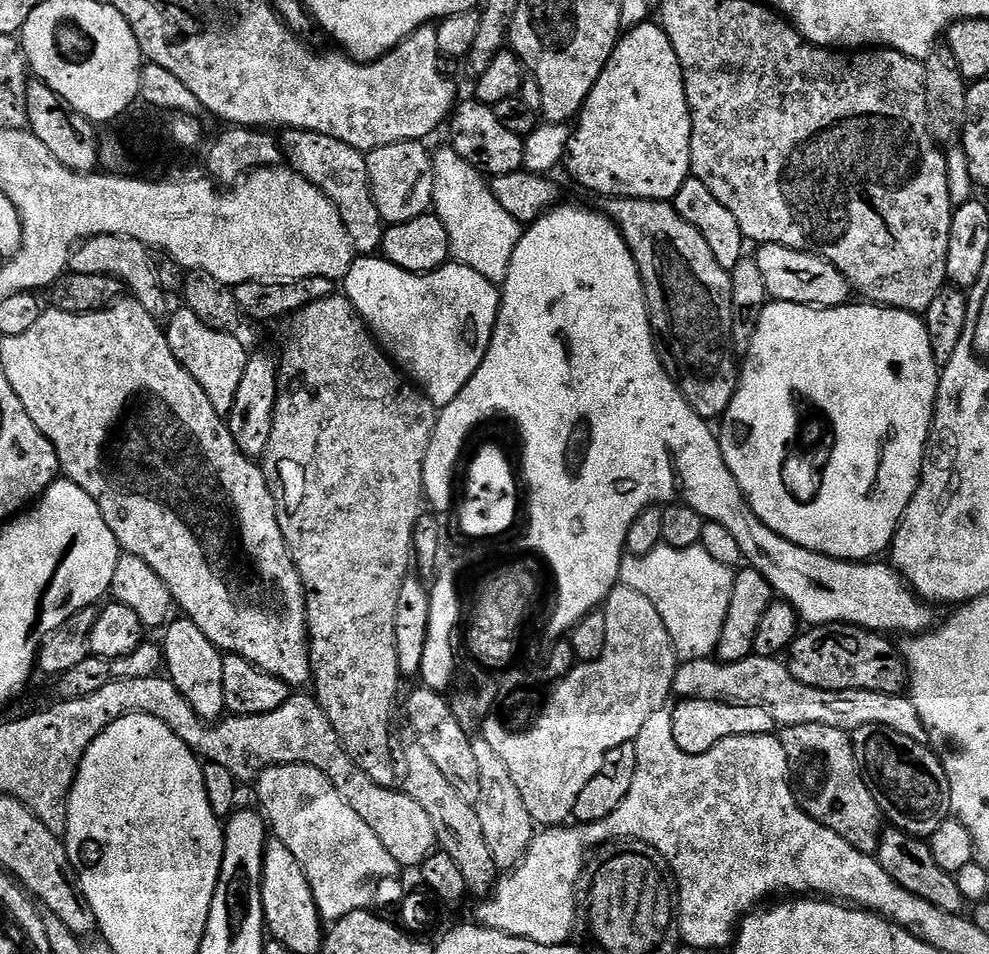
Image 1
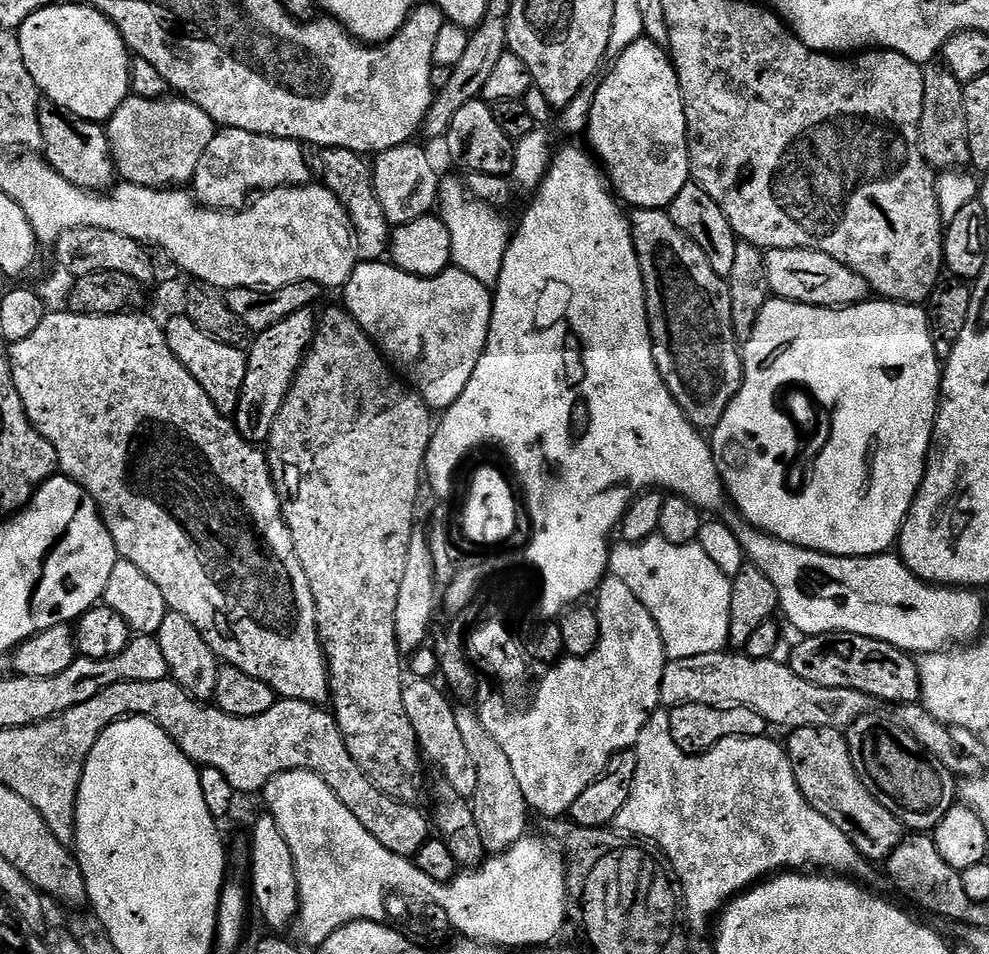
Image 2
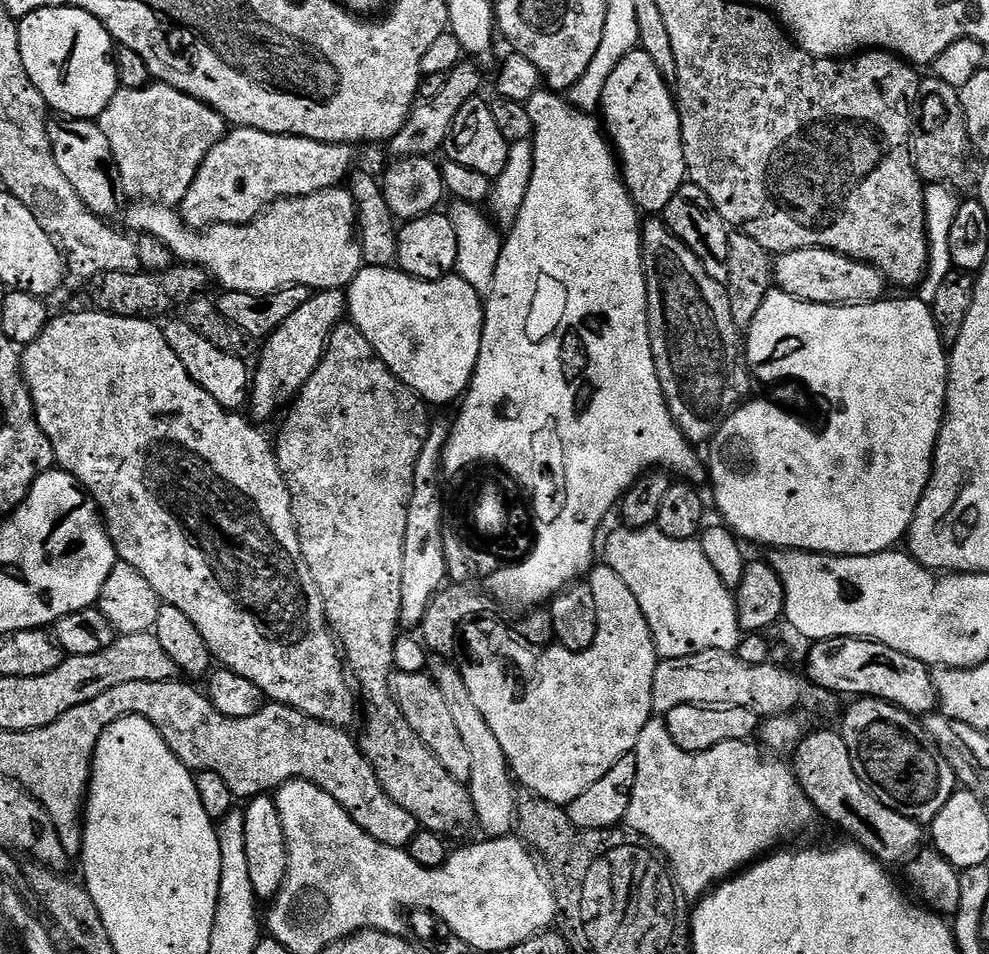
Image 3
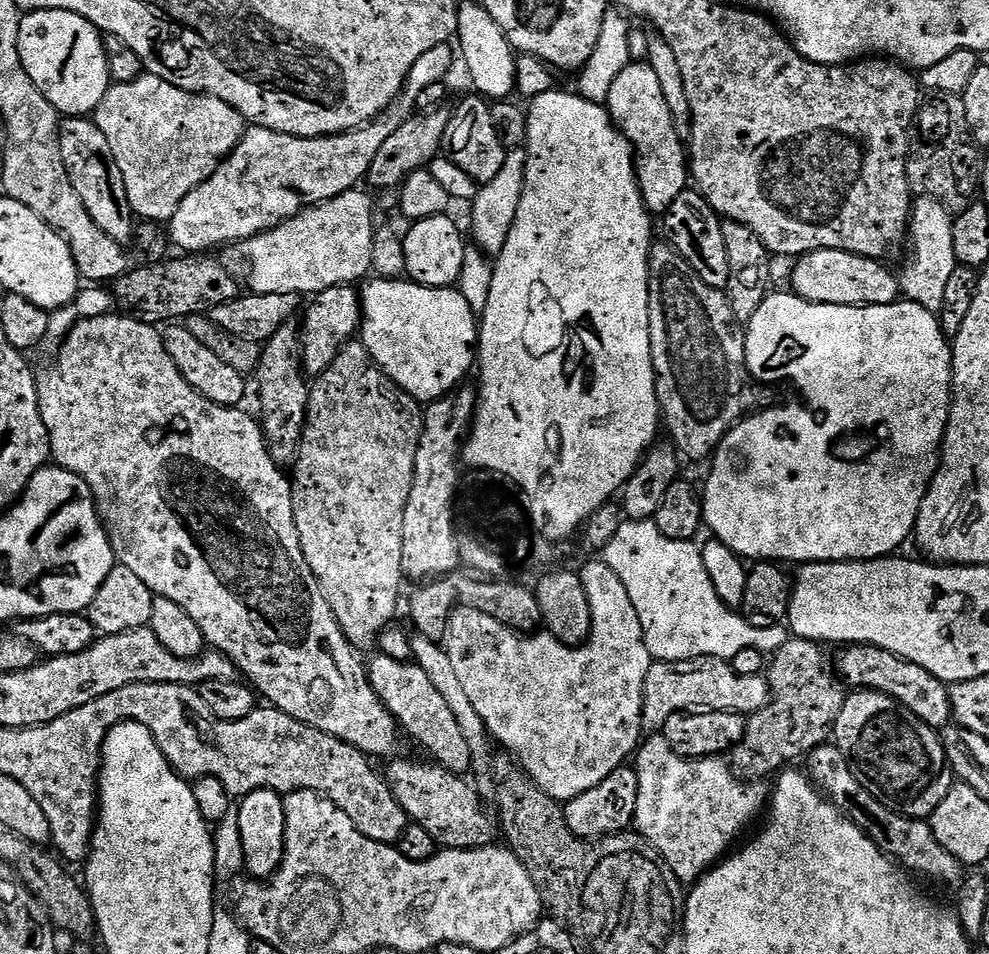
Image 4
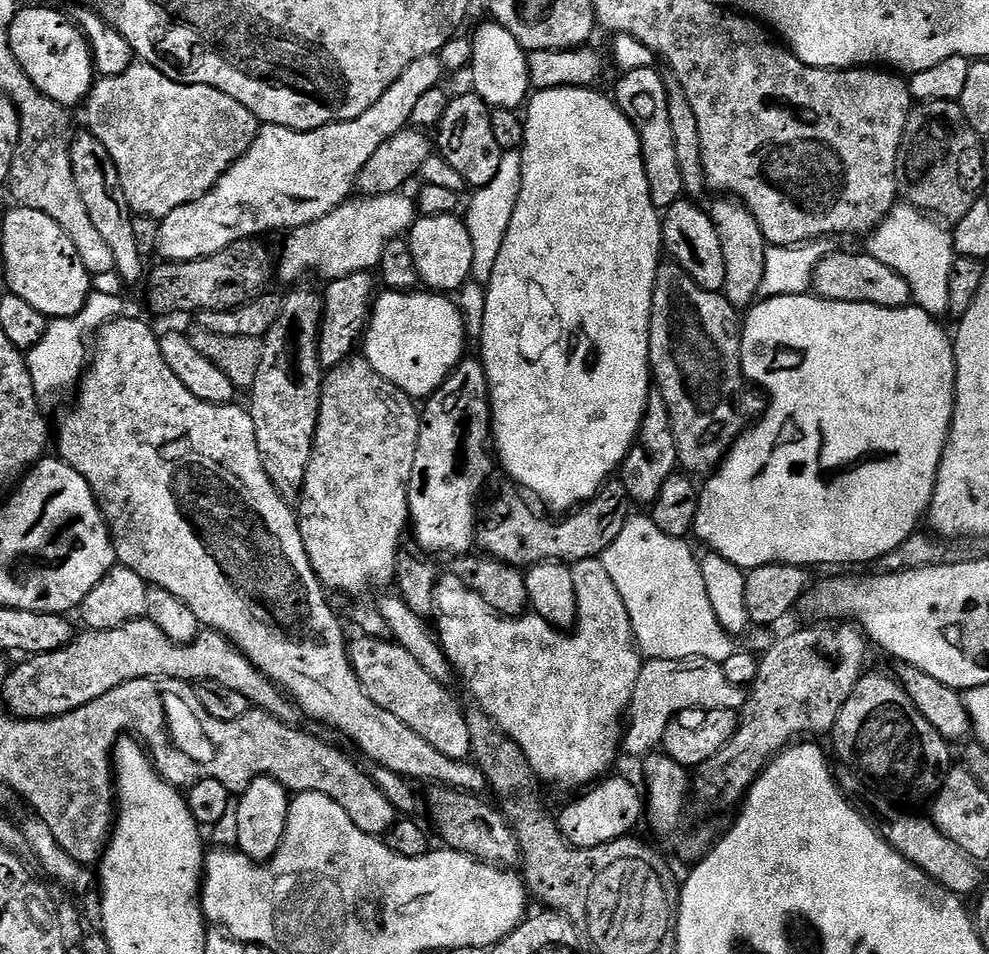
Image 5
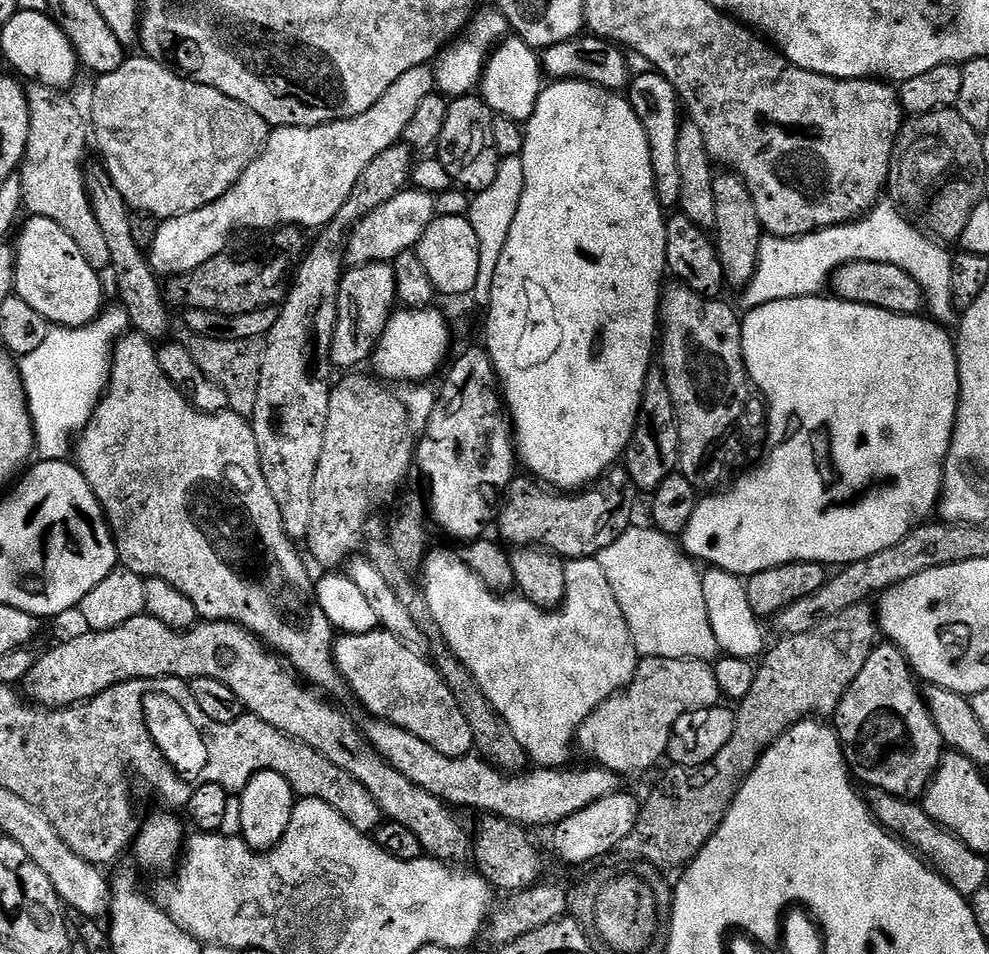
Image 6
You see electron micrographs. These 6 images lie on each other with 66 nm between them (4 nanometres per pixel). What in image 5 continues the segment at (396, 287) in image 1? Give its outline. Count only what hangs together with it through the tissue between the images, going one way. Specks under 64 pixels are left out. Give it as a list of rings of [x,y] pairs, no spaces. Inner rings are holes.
[[[384,290],[372,305],[368,330],[362,341],[362,355],[386,382],[398,386],[407,396],[427,398],[448,381],[460,361],[465,359],[464,327],[459,303],[447,295],[431,290]]]

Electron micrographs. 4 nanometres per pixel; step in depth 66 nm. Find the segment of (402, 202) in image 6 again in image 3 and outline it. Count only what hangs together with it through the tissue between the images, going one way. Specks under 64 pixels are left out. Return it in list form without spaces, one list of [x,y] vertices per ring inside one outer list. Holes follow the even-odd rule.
[[[344,186],[324,188],[322,191],[315,192],[309,196],[294,196],[282,200],[275,200],[275,202],[265,210],[263,216],[256,217],[255,220],[252,220],[248,224],[213,224],[211,228],[204,231],[188,227],[184,222],[184,217],[180,215],[179,211],[177,211],[175,207],[166,204],[132,202],[127,205],[126,217],[127,216],[128,224],[133,228],[133,230],[131,229],[133,233],[153,236],[154,238],[162,238],[162,242],[166,242],[166,246],[170,246],[173,257],[175,257],[177,261],[186,264],[197,264],[197,266],[208,273],[209,277],[211,277],[215,283],[217,280],[217,282],[221,284],[219,286],[221,289],[229,292],[276,292],[280,288],[289,288],[295,284],[301,284],[302,286],[306,286],[313,290],[323,290],[325,288],[338,288],[344,290],[352,283],[353,278],[360,273],[360,269],[364,264],[364,256],[360,252],[359,247],[354,243],[354,229],[358,224],[356,203],[354,202],[351,191]]]

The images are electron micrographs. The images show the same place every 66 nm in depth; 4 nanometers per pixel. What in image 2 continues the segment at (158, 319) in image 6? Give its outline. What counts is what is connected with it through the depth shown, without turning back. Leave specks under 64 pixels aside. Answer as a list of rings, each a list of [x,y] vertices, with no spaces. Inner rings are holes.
[[[41,99],[38,110],[38,126],[42,126],[42,155],[52,169],[66,182],[89,190],[108,190],[117,183],[118,173],[108,147],[107,131],[99,123],[78,118],[62,106]]]

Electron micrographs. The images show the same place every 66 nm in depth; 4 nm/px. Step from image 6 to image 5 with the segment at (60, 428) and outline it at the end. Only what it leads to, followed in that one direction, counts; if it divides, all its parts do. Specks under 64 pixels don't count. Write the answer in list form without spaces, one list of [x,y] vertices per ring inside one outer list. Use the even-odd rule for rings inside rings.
[[[94,290],[88,296],[83,310],[76,316],[56,318],[51,321],[38,346],[27,349],[26,359],[30,378],[34,382],[37,396],[47,398],[55,392],[64,392],[67,388],[75,389],[79,385],[90,360],[90,341],[110,321],[123,317],[124,300],[112,292]]]

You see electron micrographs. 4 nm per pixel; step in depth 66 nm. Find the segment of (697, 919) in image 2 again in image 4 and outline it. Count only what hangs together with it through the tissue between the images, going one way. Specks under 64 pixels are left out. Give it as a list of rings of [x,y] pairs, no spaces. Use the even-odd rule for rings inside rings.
[[[664,735],[649,736],[634,756],[638,774],[634,828],[660,851],[660,859],[668,863],[677,881],[691,886],[729,855],[748,823],[765,811],[766,788],[764,792],[763,783],[741,778],[727,759],[679,756]]]

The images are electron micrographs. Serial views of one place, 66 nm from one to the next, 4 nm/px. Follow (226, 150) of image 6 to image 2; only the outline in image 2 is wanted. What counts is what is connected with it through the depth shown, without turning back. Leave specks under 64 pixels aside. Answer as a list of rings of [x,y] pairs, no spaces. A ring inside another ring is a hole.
[[[129,95],[107,120],[108,147],[121,181],[168,190],[173,186],[187,185],[196,173],[198,161],[202,159],[202,154],[206,154],[206,146],[210,146],[210,142],[216,137],[218,125],[198,105],[183,98],[168,99],[147,100],[141,96]]]

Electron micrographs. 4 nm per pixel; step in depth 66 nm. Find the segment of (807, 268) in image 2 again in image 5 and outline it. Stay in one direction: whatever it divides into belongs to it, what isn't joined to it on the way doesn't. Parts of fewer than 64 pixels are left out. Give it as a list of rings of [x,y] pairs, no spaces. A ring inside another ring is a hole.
[[[836,252],[825,256],[812,276],[811,287],[822,300],[873,304],[883,308],[906,308],[913,303],[906,278],[880,262],[877,258],[860,252]]]

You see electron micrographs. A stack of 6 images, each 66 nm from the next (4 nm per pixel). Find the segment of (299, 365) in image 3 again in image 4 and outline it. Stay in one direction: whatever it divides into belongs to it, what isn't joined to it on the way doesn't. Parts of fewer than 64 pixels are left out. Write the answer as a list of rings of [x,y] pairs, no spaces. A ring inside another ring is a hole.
[[[339,284],[325,292],[315,293],[312,305],[302,312],[304,324],[300,333],[302,345],[302,367],[309,377],[320,376],[338,358],[338,354],[348,341],[362,328],[362,296],[355,287]],[[356,291],[356,292],[355,292]],[[308,308],[308,309],[307,309]]]

